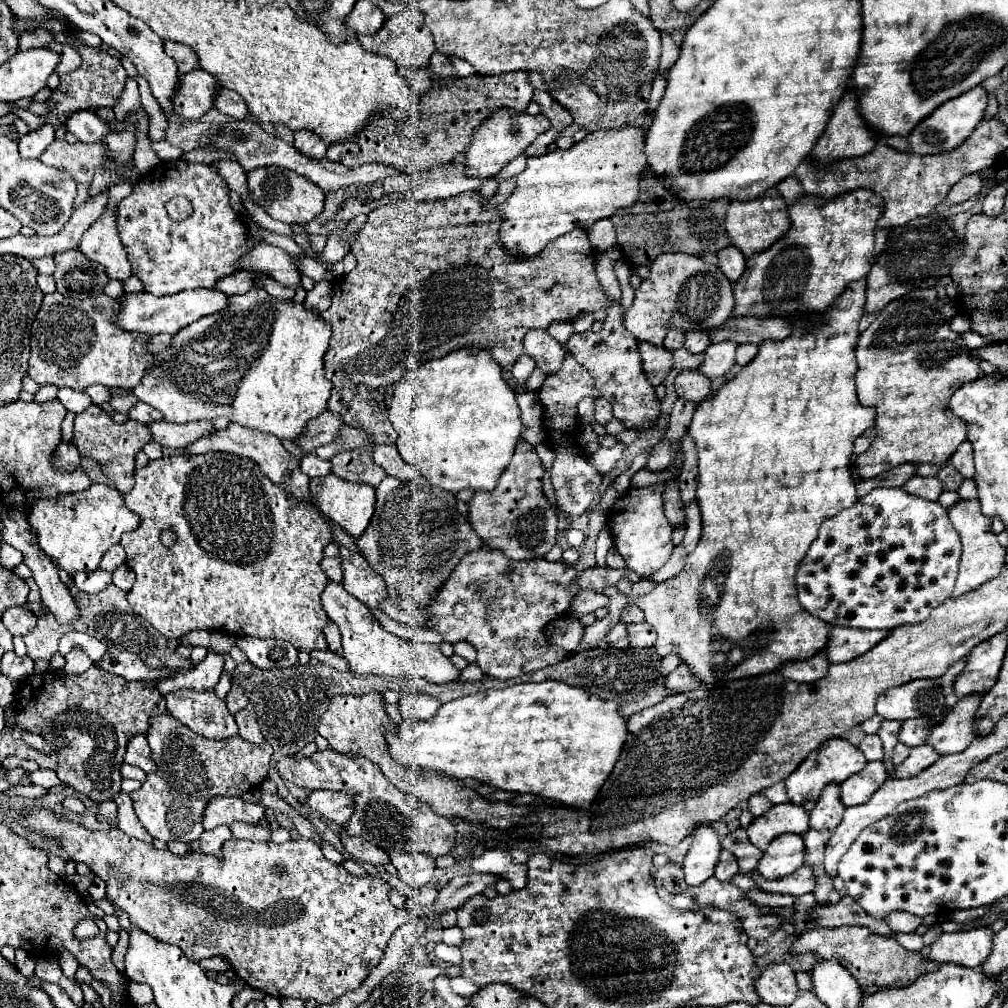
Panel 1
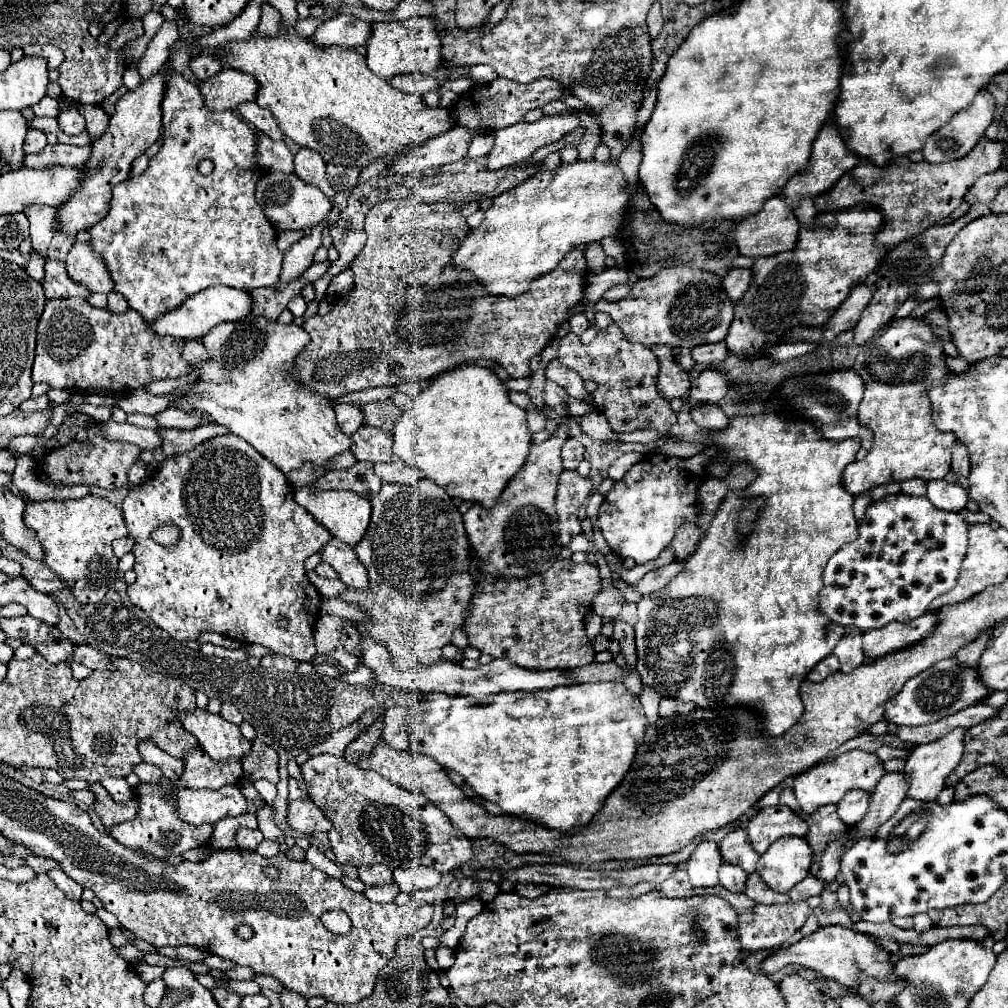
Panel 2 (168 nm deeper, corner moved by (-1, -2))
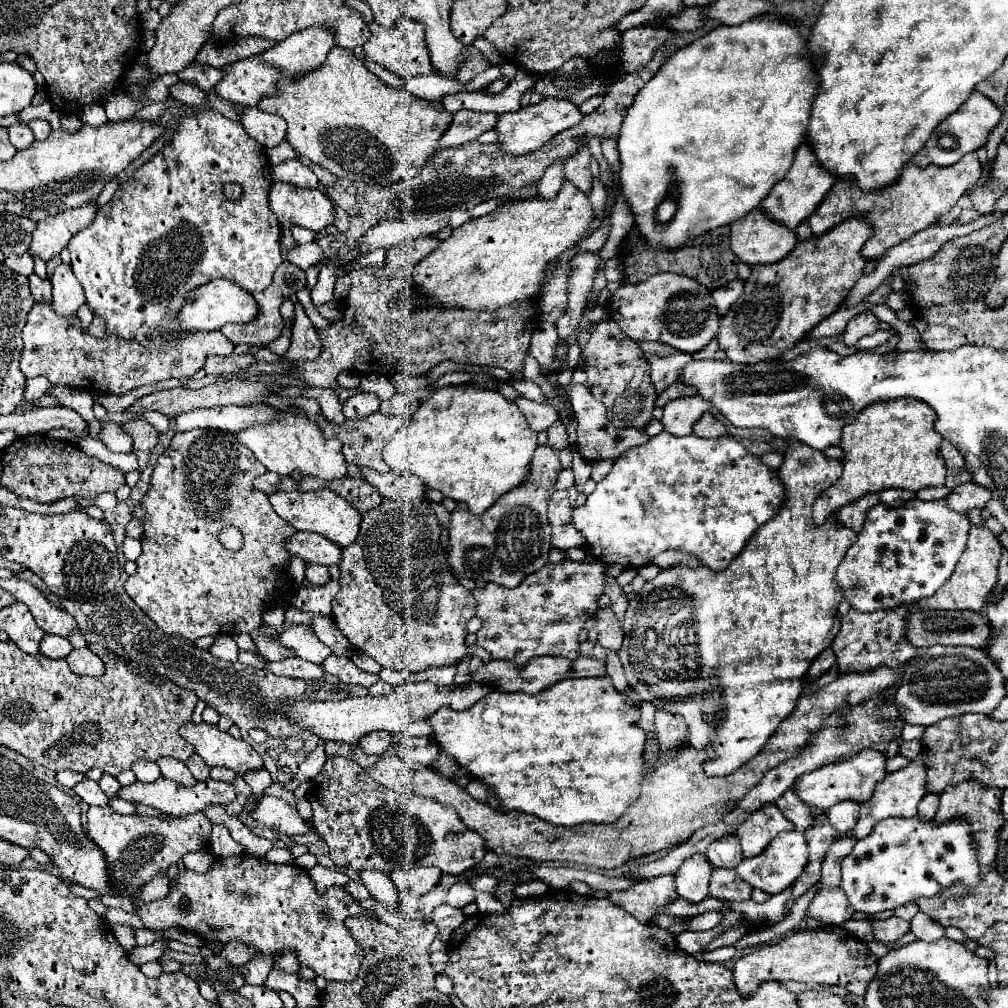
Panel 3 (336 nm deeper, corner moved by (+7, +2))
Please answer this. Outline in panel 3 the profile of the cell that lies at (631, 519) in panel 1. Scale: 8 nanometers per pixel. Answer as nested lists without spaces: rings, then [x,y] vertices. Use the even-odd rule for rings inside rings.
[[[659,433],[655,437],[651,437],[645,445],[639,445],[639,449],[629,449],[627,453],[623,453],[623,457],[617,457],[613,461],[613,469],[611,473],[601,481],[597,483],[595,491],[587,497],[587,501],[581,505],[581,507],[575,507],[573,509],[573,525],[575,529],[585,537],[587,541],[587,551],[591,557],[603,561],[605,565],[621,565],[623,569],[625,567],[643,567],[643,565],[649,565],[659,553],[663,551],[669,551],[669,549],[679,549],[679,551],[685,551],[689,555],[693,555],[695,559],[699,559],[705,567],[713,569],[713,571],[723,571],[741,551],[743,547],[747,545],[749,537],[761,527],[767,523],[767,519],[775,517],[777,511],[781,509],[785,501],[785,487],[783,483],[779,481],[779,475],[775,469],[769,469],[757,455],[751,455],[739,441],[735,441],[735,437],[717,437],[717,439],[701,439],[701,437],[695,437],[695,435],[687,435],[687,437],[675,437],[671,433]]]

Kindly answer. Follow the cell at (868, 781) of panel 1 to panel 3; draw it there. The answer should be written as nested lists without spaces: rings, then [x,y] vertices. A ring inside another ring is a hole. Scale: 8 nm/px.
[[[843,801],[839,805],[833,805],[827,811],[829,823],[839,831],[839,833],[847,833],[849,829],[855,827],[857,819],[859,819],[859,805],[853,801]]]

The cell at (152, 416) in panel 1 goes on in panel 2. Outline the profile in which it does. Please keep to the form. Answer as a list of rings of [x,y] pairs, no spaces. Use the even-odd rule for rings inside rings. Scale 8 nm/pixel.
[[[167,407],[165,411],[155,415],[155,421],[163,429],[193,429],[193,427],[205,423],[205,413],[193,411],[193,415],[189,415],[189,413],[181,411],[181,409]]]

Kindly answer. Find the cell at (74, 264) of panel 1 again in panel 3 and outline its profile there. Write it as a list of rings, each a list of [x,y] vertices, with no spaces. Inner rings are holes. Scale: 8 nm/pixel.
[[[35,273],[29,277],[29,281],[31,281],[31,295],[33,295],[35,303],[47,301],[47,297],[51,295],[51,281],[49,281],[49,279],[43,281],[43,279],[39,279]]]

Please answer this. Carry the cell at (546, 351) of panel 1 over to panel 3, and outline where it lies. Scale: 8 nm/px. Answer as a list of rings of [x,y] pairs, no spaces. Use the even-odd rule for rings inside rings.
[[[569,383],[565,387],[569,389],[571,409],[573,409],[575,419],[577,419],[577,451],[587,461],[599,461],[599,459],[611,459],[611,461],[615,461],[621,453],[629,451],[631,447],[637,447],[637,445],[643,445],[643,443],[649,441],[649,435],[643,429],[633,429],[633,427],[617,429],[617,427],[613,427],[609,423],[609,419],[607,419],[605,405],[599,399],[595,399],[585,385]]]

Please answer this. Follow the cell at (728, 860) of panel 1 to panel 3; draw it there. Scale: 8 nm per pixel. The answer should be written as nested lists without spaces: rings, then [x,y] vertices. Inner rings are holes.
[[[713,869],[711,897],[723,901],[747,901],[751,897],[751,885],[737,877],[733,869]]]

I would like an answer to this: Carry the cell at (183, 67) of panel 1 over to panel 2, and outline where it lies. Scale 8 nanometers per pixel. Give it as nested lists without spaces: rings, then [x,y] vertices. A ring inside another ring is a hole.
[[[199,53],[189,61],[189,69],[199,81],[205,81],[205,79],[213,77],[223,67],[219,61],[215,61],[215,57],[209,57],[207,53]]]

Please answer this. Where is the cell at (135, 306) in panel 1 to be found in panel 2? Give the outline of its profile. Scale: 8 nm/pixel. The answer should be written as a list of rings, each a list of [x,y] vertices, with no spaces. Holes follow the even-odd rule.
[[[209,287],[209,289],[203,289],[203,291],[187,297],[187,301],[183,305],[167,311],[163,317],[149,321],[147,327],[159,335],[171,335],[177,339],[201,339],[203,333],[209,333],[213,327],[217,327],[223,321],[243,319],[251,311],[251,303],[253,301],[247,291],[233,289],[233,287]]]

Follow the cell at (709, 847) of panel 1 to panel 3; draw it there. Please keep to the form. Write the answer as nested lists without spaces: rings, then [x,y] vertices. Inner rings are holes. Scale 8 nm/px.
[[[697,853],[689,857],[675,873],[677,897],[689,903],[703,901],[709,895],[709,879],[711,879],[711,865],[707,863],[705,855]]]

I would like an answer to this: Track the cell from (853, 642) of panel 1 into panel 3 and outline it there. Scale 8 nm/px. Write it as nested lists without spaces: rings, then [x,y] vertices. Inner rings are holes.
[[[917,609],[909,615],[907,639],[915,647],[933,647],[933,645],[971,645],[987,647],[991,637],[991,623],[983,613],[975,611],[923,611]]]

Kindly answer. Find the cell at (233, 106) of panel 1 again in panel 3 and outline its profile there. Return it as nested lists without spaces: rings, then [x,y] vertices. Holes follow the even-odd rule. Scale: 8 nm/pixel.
[[[247,107],[241,113],[241,125],[265,149],[271,149],[271,147],[275,147],[275,145],[285,141],[287,123],[279,115],[265,113],[265,111],[257,109],[257,107]]]

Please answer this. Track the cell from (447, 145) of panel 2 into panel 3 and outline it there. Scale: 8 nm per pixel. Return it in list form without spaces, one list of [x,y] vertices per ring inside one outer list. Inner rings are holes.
[[[461,109],[453,115],[453,123],[447,133],[441,137],[441,147],[453,147],[477,139],[481,133],[495,129],[497,113],[479,113]]]

